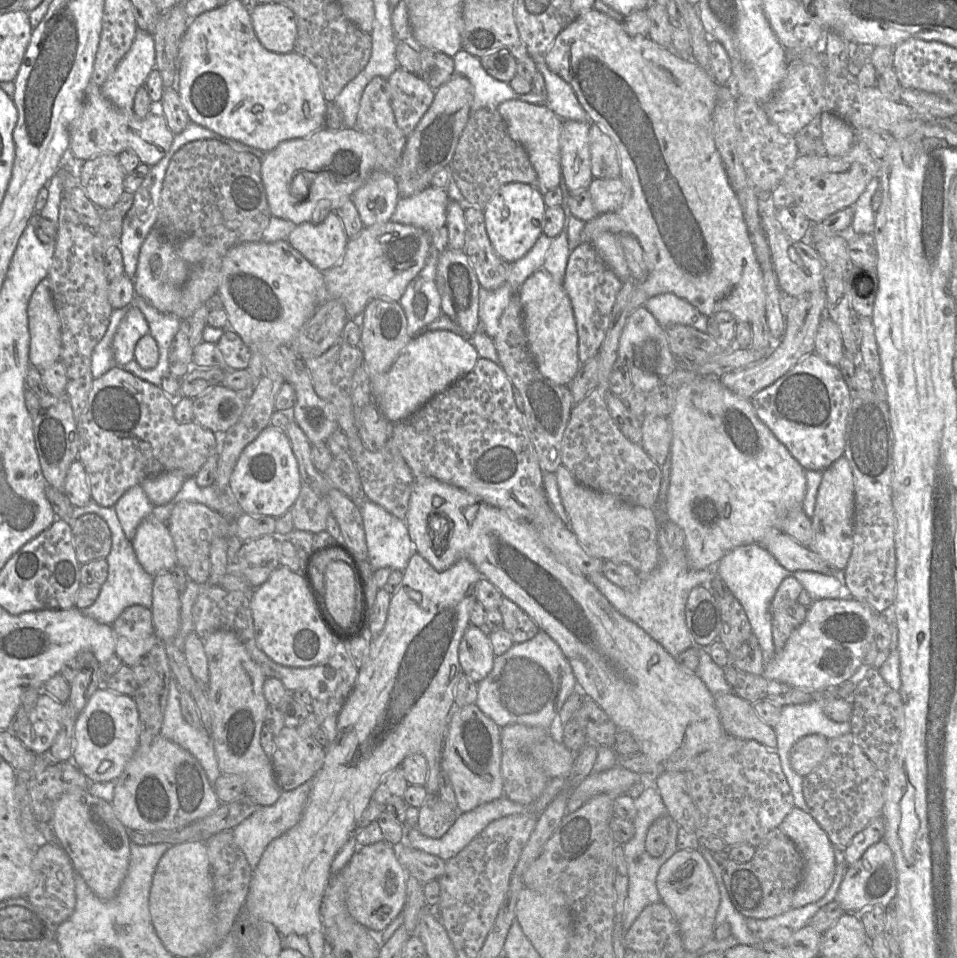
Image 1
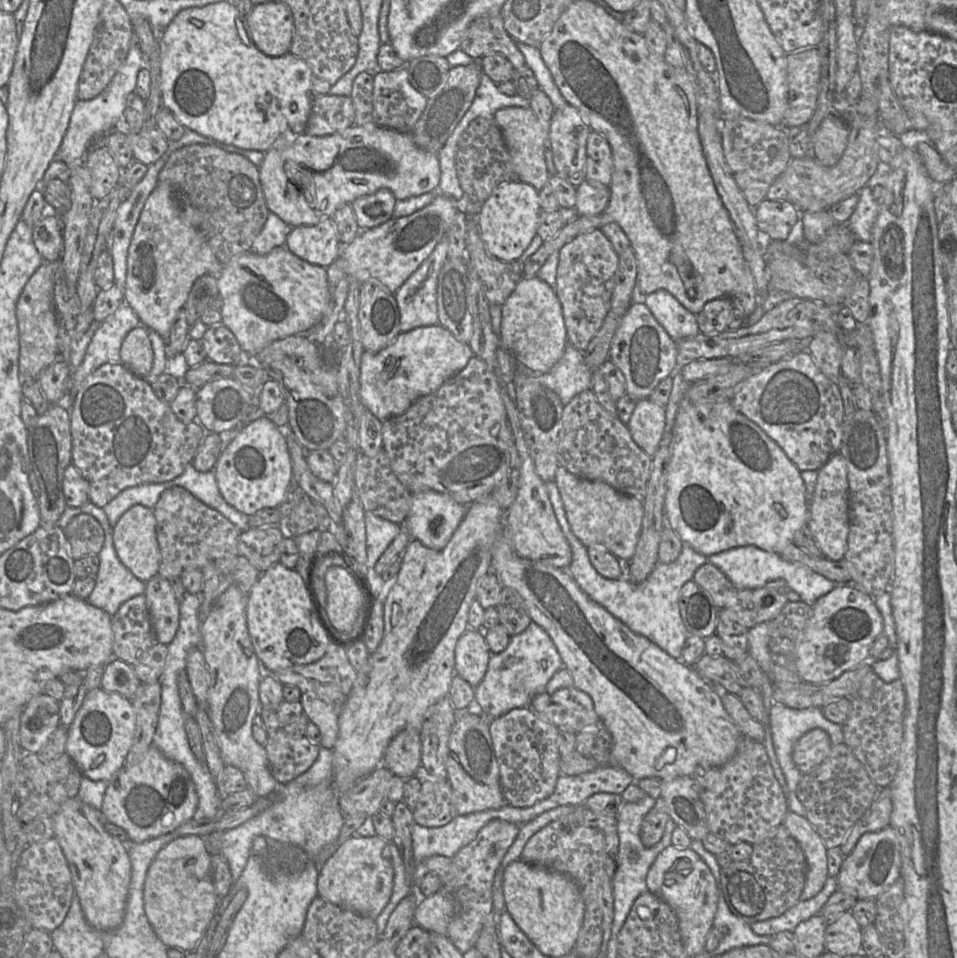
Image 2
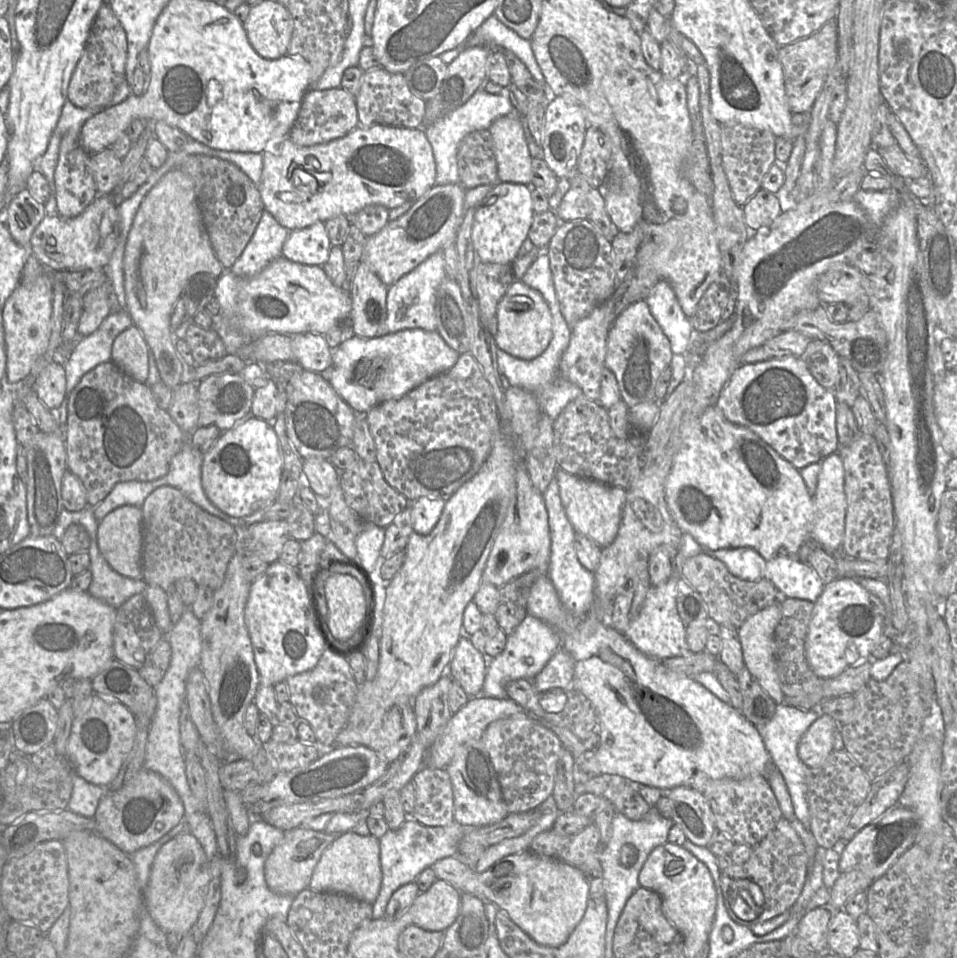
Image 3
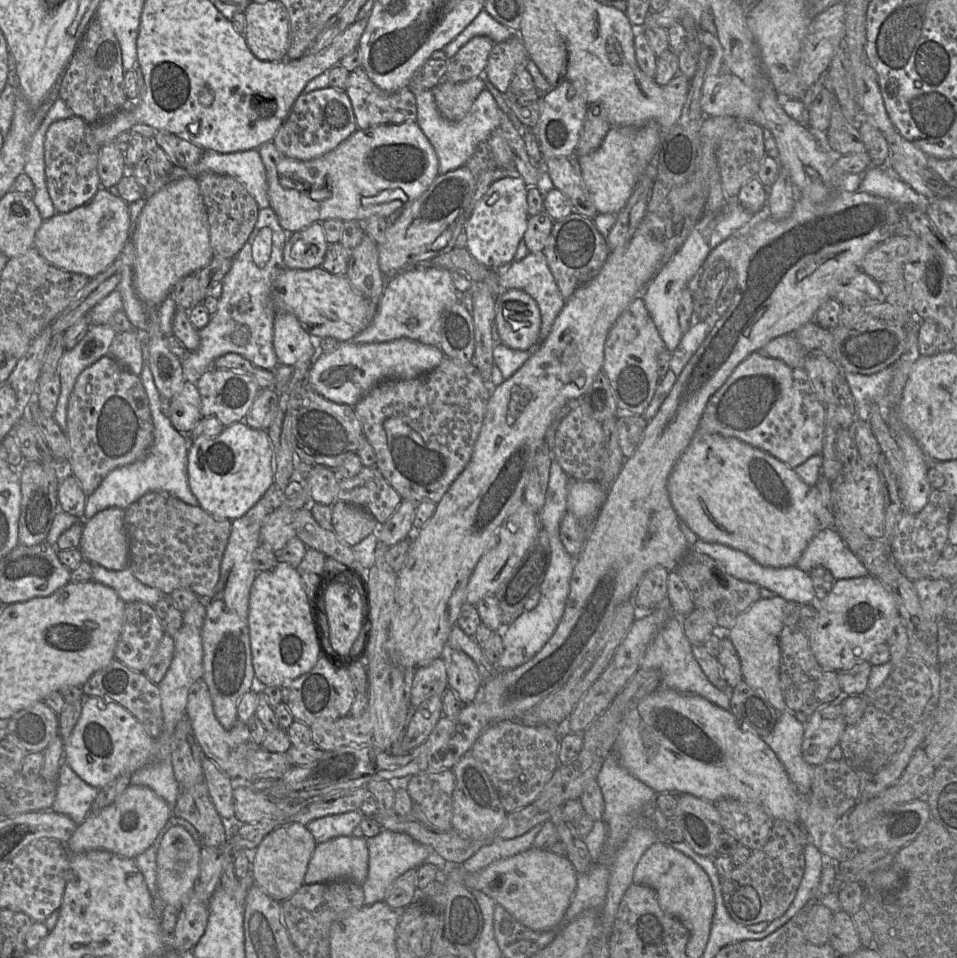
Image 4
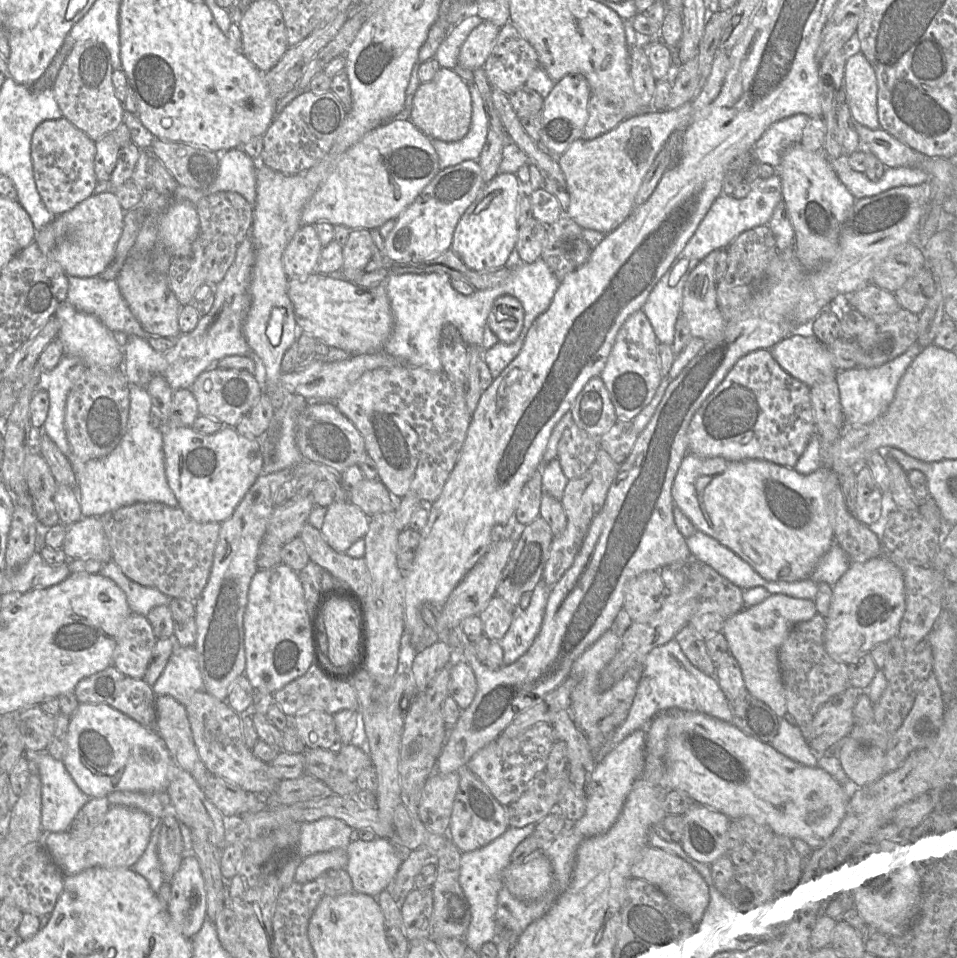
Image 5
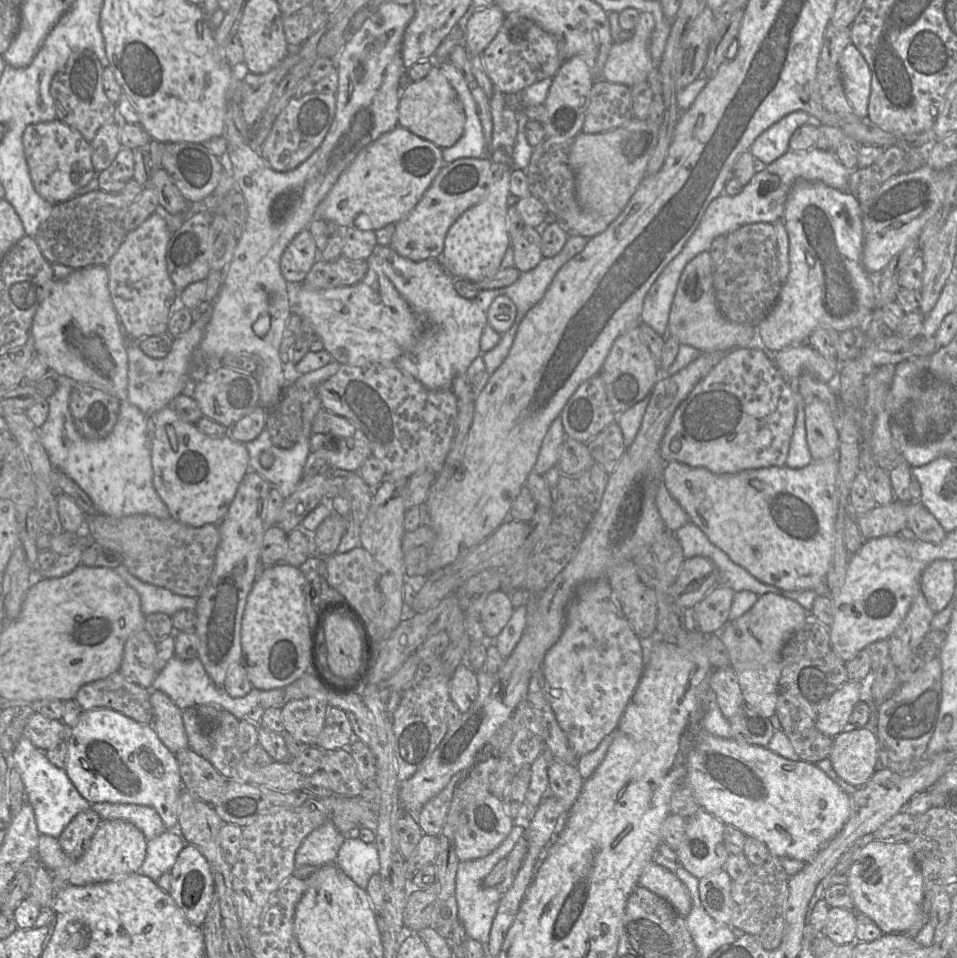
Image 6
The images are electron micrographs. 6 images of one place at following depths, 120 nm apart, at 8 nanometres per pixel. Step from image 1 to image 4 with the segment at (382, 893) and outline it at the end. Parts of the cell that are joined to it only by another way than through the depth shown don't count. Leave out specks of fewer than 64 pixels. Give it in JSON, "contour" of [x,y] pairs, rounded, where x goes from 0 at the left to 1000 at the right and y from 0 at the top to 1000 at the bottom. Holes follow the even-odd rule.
{"contour":[[[355,873],[331,881],[322,902],[318,923],[365,918],[378,924],[385,912],[385,898],[380,874]]]}

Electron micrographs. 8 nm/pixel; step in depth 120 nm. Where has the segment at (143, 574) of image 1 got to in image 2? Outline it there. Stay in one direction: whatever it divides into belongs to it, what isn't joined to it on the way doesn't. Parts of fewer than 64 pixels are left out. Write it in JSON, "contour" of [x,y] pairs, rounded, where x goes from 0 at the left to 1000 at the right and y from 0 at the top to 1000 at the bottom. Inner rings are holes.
{"contour":[[[94,523],[84,529],[69,528],[62,544],[60,544],[60,548],[67,552],[78,539],[86,535],[97,539],[104,546],[110,557],[109,569],[102,578],[104,590],[99,604],[100,610],[96,619],[91,624],[91,627],[93,630],[104,635],[112,639],[115,643],[118,643],[130,628],[141,622],[152,620],[153,608],[149,608],[141,602],[123,582],[118,568],[118,550],[116,549],[114,542],[107,530],[100,528]]]}

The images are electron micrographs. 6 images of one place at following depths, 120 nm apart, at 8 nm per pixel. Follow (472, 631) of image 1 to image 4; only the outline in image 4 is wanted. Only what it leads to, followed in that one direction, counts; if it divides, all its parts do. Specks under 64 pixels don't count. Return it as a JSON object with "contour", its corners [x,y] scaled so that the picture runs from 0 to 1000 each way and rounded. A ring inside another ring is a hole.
{"contour":[[[465,673],[462,683],[467,694],[468,718],[474,720],[479,729],[486,735],[492,735],[499,731],[499,722],[505,714],[505,710],[499,700],[497,692],[492,686],[483,680],[474,680],[472,676]]]}

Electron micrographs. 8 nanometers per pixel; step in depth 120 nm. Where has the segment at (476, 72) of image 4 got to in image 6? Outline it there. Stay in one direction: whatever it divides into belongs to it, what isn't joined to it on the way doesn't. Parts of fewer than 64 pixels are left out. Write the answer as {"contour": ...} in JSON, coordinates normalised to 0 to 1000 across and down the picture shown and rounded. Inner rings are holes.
{"contour":[[[516,4],[495,11],[480,28],[485,30],[485,47],[491,57],[503,57],[526,26],[529,15]]]}

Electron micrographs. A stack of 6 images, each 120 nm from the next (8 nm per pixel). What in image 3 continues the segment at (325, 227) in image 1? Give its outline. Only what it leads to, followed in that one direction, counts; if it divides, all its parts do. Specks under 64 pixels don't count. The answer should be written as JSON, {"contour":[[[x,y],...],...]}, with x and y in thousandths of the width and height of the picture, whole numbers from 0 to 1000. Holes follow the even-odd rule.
{"contour":[[[339,232],[303,241],[295,259],[295,267],[317,277],[338,278],[347,256]]]}

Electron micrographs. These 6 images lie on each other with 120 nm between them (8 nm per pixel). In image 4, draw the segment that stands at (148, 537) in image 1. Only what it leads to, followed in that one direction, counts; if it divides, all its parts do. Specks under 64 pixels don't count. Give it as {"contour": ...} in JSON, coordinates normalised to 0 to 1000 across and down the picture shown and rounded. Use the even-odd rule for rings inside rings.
{"contour":[[[114,529],[95,542],[87,540],[83,573],[88,584],[111,594],[124,596],[134,592],[135,568],[130,547],[130,532]]]}

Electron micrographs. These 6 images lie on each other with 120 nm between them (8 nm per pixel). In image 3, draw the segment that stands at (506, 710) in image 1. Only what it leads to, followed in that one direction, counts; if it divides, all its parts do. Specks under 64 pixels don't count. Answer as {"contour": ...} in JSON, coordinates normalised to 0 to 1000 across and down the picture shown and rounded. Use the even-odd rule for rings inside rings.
{"contour":[[[555,641],[531,663],[527,678],[517,687],[510,688],[510,697],[504,725],[512,729],[530,730],[530,712],[540,709],[556,710],[573,692],[586,674],[586,665],[573,650]]]}

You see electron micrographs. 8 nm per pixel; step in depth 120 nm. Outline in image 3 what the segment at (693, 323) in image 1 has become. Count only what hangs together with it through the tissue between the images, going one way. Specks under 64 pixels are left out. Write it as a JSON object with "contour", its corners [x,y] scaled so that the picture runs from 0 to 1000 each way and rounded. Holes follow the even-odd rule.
{"contour":[[[690,291],[674,312],[683,333],[701,359],[703,370],[716,368],[723,340],[716,330],[701,297]]]}

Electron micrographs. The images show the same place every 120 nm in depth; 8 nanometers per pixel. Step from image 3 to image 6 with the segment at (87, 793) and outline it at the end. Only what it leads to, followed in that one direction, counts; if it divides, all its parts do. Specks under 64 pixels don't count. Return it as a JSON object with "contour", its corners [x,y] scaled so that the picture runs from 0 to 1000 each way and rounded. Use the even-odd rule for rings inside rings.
{"contour":[[[24,767],[10,788],[10,795],[21,807],[26,820],[26,834],[36,846],[42,871],[61,875],[73,857],[95,840],[79,824],[67,802],[55,799],[48,790],[48,784],[37,780]]]}

